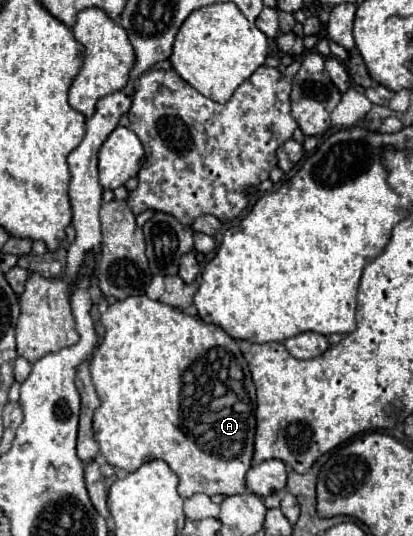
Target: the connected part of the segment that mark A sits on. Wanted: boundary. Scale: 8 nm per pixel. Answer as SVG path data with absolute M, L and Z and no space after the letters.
M146 295L110 303L100 323L106 333L90 363L92 383L100 397L100 407L92 415L92 431L106 461L124 471L136 471L146 461L162 459L178 475L178 491L184 499L196 493L244 493L244 475L254 453L256 389L238 343L222 327L202 323Z

